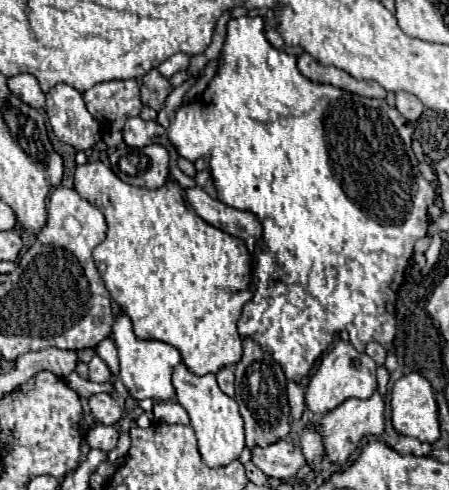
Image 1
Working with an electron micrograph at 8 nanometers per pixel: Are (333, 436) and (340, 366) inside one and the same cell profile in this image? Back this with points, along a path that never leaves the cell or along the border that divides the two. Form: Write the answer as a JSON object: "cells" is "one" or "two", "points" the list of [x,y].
{"cells":"two","points":[[319,417],[334,411],[334,408],[337,408],[348,398],[370,398],[378,389]]}

